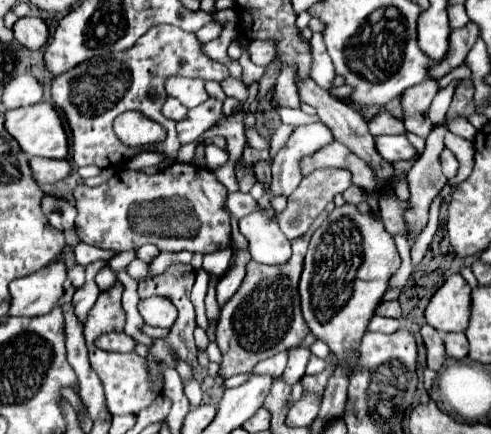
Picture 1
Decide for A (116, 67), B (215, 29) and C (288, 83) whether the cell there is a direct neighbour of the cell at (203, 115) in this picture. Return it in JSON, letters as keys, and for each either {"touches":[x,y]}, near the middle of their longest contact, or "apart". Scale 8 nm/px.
{"A":{"touches":[177,134]},"B":"apart","C":"apart"}

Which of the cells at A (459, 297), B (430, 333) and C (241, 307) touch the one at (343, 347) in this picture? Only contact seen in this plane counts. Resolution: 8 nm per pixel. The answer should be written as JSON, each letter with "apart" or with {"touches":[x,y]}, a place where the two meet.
{"A":"apart","B":"apart","C":{"touches":[300,275]}}

